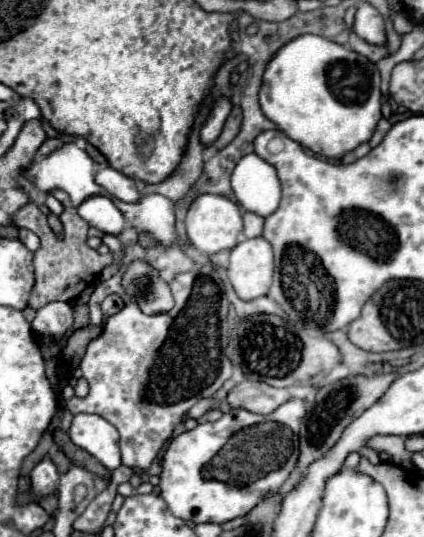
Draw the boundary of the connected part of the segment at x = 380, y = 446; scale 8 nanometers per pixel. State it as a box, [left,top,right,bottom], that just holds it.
[366,434,408,466]

